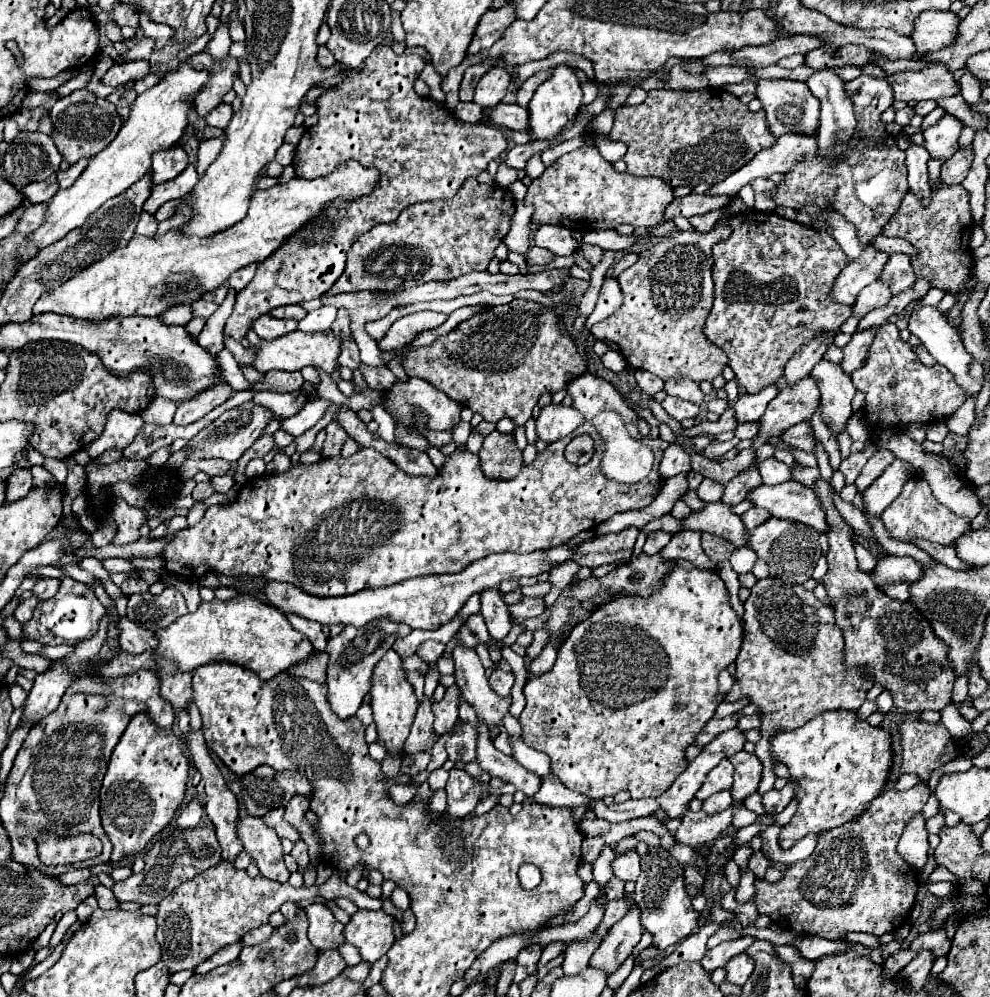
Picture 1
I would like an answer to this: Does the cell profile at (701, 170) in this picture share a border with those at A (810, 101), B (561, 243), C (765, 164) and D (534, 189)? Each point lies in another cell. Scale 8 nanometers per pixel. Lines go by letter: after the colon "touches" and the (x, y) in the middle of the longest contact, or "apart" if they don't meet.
A: touches (767, 124)
B: apart
C: touches (746, 161)
D: touches (652, 176)

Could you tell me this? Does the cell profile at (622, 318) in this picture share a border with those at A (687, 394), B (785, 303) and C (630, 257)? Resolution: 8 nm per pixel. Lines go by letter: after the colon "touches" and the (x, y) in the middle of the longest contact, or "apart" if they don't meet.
A: touches (683, 377)
B: touches (713, 291)
C: touches (629, 266)

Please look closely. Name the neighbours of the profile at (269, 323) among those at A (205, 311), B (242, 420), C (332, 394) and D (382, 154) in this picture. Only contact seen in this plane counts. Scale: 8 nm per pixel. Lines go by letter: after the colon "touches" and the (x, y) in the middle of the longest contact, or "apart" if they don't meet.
A: apart
B: apart
C: apart
D: touches (256, 318)

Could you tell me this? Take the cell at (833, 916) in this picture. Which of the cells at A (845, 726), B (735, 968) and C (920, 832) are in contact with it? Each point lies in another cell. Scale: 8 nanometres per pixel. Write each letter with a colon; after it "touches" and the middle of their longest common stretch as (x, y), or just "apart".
A: touches (851, 818)
B: apart
C: touches (899, 849)

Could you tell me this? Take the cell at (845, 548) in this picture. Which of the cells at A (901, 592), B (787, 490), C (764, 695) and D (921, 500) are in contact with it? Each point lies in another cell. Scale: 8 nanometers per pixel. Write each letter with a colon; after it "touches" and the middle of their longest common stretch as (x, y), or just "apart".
A: touches (894, 597)
B: touches (821, 508)
C: touches (841, 637)
D: apart

